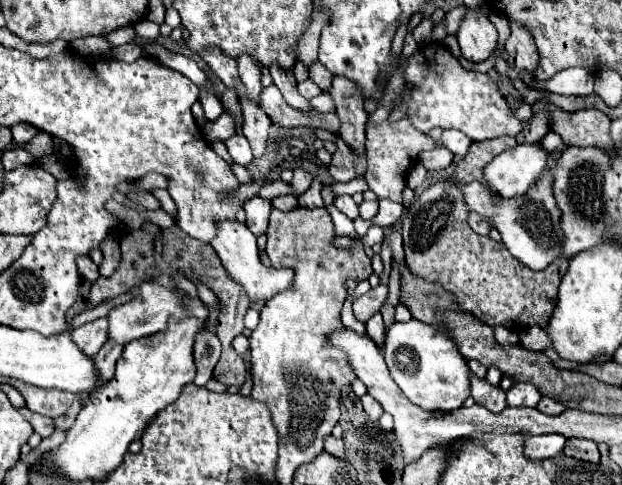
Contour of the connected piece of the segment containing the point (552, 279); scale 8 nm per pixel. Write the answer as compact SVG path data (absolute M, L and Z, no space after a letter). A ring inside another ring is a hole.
M537 111L529 121L523 123L523 129L515 137L497 137L473 143L463 159L457 161L449 177L437 181L435 185L427 187L407 209L401 225L403 247L407 257L407 267L413 275L439 283L445 291L457 297L457 303L463 311L475 315L489 327L505 325L513 331L523 331L527 327L543 327L549 323L553 313L553 303L557 299L557 289L567 273L569 261L555 259L543 271L531 271L529 267L521 265L503 243L497 243L489 237L477 235L465 221L469 215L469 207L465 207L463 189L459 189L457 179L463 183L479 181L489 189L485 181L483 169L489 161L493 161L501 151L513 147L515 143L535 141L539 143L543 135L551 131L551 113Z

